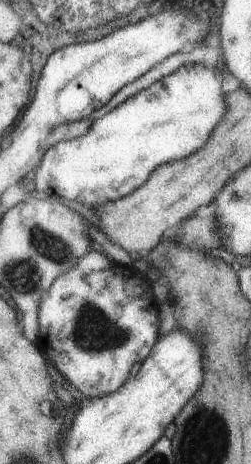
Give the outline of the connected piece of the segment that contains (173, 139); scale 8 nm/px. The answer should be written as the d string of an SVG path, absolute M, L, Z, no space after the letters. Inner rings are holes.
M187 64L154 81L132 97L118 104L100 118L92 121L85 135L54 143L42 155L29 187L40 195L61 197L92 207L118 200L137 189L159 164L184 158L199 149L209 137L215 123L221 119L223 91L220 71L211 71L204 65Z

